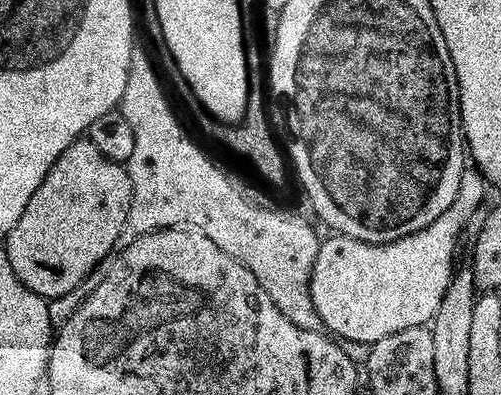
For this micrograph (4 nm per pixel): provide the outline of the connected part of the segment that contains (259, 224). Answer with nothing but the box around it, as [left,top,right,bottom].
[121,49,321,332]

